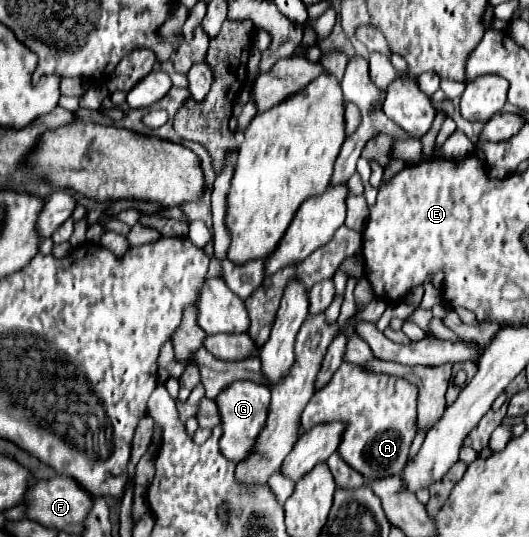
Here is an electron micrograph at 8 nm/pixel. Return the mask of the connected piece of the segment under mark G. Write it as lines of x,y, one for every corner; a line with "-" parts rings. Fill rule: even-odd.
236,380
230,386
226,386
216,398
214,398
220,414
220,426
222,426
222,436
220,436
220,452
232,460
238,462
242,460
248,452
252,452
254,440
260,434
260,428
264,426
266,414
268,414
268,404
270,404
270,388
264,384
256,384
250,380

